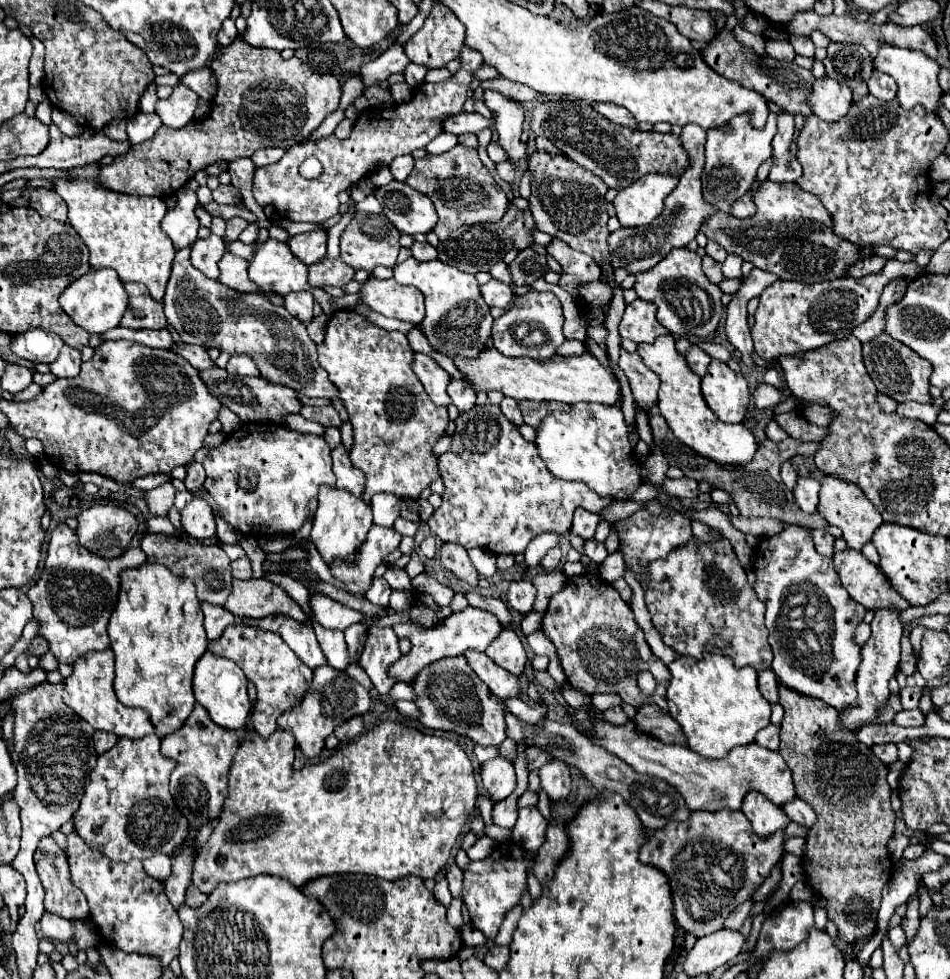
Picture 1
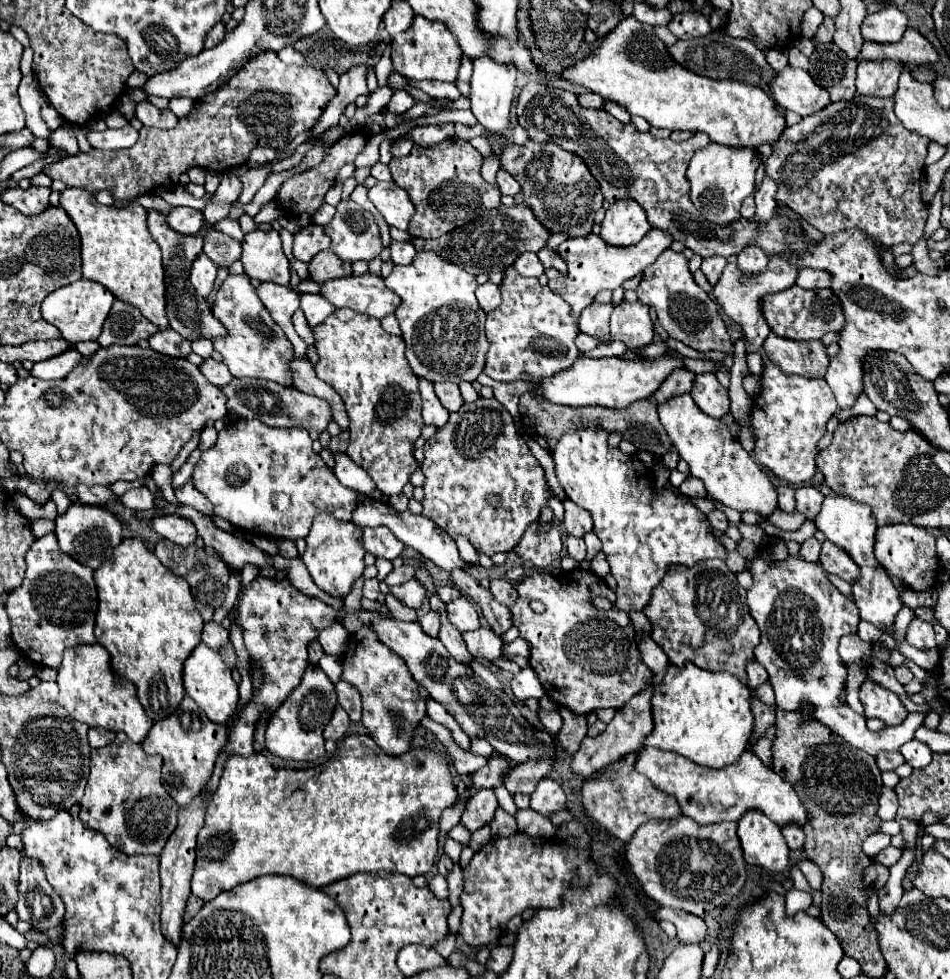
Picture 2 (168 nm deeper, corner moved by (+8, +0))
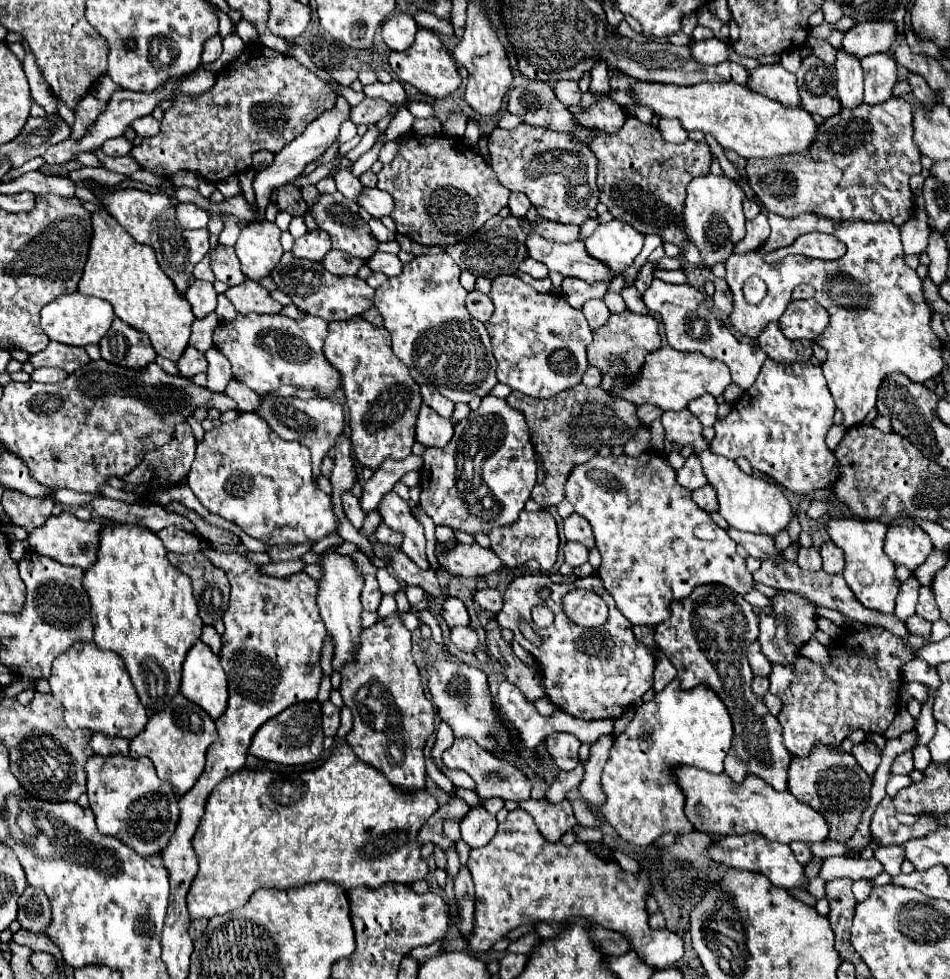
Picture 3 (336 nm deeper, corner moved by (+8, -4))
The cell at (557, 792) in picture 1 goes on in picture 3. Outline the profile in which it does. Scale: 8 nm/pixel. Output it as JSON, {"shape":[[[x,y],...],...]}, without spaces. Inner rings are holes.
{"shape":[[[527,799],[517,805],[533,815],[541,835],[551,843],[557,843],[561,839],[561,835],[565,835],[567,831],[571,831],[577,825],[569,801],[551,805],[551,803],[547,803],[547,799],[541,799],[541,801]]]}

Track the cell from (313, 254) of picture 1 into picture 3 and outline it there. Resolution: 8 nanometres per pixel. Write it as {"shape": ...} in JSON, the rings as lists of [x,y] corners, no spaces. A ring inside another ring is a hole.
{"shape":[[[315,229],[303,237],[299,237],[293,245],[293,255],[299,259],[311,259],[311,261],[323,261],[325,253],[331,249],[331,239],[325,231]]]}

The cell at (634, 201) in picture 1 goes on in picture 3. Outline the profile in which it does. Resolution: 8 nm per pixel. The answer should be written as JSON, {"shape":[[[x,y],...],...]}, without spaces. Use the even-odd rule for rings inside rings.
{"shape":[[[613,219],[603,227],[597,227],[595,233],[585,239],[585,247],[593,259],[603,261],[611,271],[615,271],[615,275],[619,275],[639,255],[643,239],[645,235],[635,231],[629,223]]]}

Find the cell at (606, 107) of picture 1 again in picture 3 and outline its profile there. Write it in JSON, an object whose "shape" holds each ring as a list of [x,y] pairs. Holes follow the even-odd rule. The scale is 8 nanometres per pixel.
{"shape":[[[557,81],[553,85],[553,91],[555,91],[557,99],[567,107],[579,105],[579,101],[581,101],[581,91],[579,91],[579,85],[575,81]]]}

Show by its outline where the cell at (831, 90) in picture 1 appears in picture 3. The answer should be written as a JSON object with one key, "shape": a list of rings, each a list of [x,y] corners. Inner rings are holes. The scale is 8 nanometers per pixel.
{"shape":[[[781,63],[777,65],[759,65],[757,69],[749,71],[747,87],[759,95],[775,99],[783,105],[801,105],[797,79],[793,73],[783,69]]]}

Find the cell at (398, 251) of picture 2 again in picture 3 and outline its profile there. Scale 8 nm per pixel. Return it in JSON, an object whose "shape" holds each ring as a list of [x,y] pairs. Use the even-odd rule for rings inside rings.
{"shape":[[[377,251],[367,263],[373,273],[383,273],[387,277],[397,277],[403,267],[403,263],[399,261],[397,255],[389,255],[389,253],[381,253],[381,251]]]}

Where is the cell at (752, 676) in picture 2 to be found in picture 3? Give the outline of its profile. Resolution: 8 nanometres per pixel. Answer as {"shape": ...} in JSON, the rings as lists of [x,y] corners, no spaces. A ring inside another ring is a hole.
{"shape":[[[753,641],[749,647],[747,647],[747,659],[749,659],[749,665],[753,669],[755,675],[761,675],[761,677],[767,677],[769,675],[769,669],[771,669],[771,663],[765,659],[765,655],[761,653],[761,645],[757,641]]]}

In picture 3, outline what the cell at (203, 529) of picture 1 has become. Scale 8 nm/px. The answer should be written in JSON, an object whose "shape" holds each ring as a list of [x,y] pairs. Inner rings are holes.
{"shape":[[[177,525],[161,529],[157,535],[163,541],[163,545],[167,547],[167,551],[173,551],[173,553],[193,553],[203,547],[201,541],[193,533],[185,531],[183,527],[177,527]]]}

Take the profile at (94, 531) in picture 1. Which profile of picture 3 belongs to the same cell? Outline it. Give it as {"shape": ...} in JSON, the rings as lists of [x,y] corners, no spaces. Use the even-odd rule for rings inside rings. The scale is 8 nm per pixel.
{"shape":[[[63,511],[57,517],[49,517],[45,521],[45,525],[33,529],[27,537],[29,541],[29,549],[37,551],[39,555],[47,555],[55,561],[59,561],[61,565],[75,565],[81,569],[89,569],[95,559],[97,559],[97,547],[99,547],[99,531],[101,531],[101,523],[99,521],[79,521],[73,513]]]}

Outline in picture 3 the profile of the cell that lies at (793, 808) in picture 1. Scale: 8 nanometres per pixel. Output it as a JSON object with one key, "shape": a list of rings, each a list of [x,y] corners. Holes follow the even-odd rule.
{"shape":[[[793,841],[793,843],[789,843],[789,847],[791,847],[791,851],[795,853],[795,859],[799,861],[799,863],[803,863],[803,865],[807,865],[809,861],[811,861],[811,851],[809,851],[809,847],[807,847],[807,843],[801,843],[801,841]]]}

